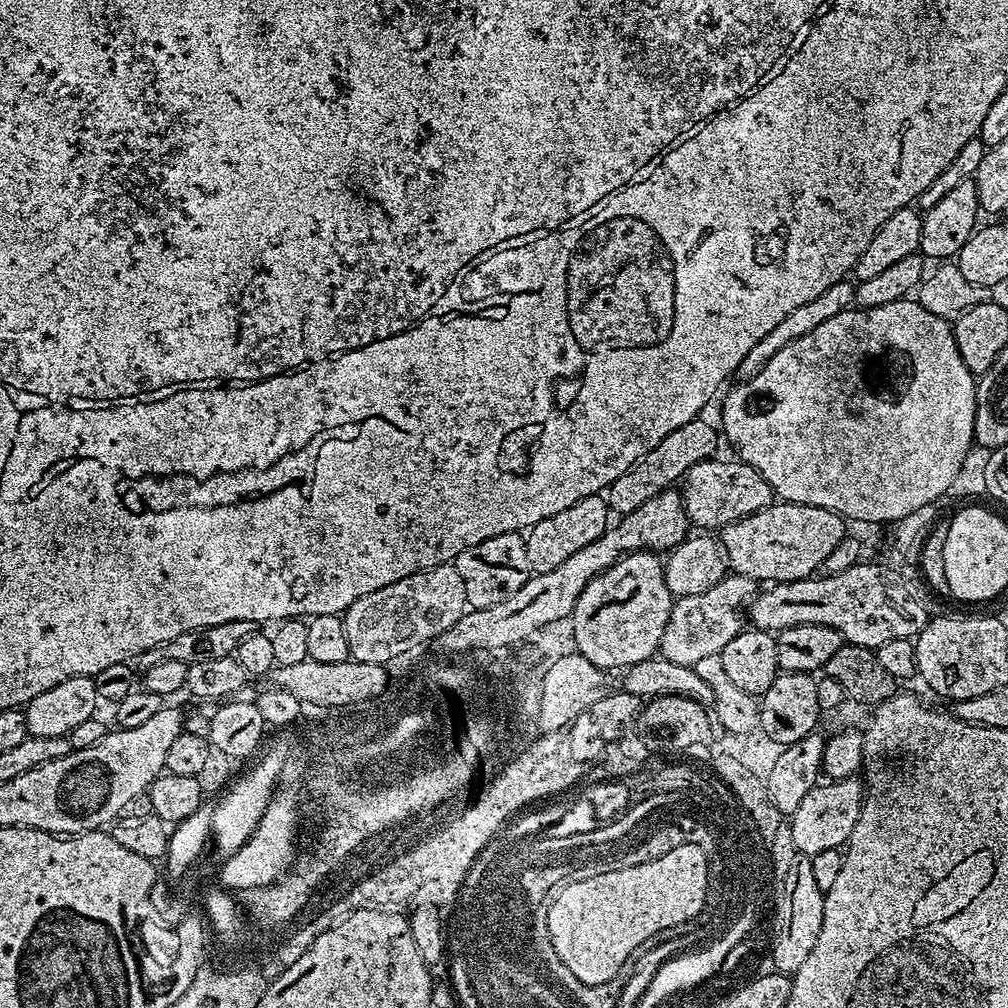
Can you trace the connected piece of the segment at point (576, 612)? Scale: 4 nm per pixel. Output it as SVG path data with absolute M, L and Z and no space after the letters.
M633 552L624 556L582 590L570 617L575 651L601 670L623 670L649 660L657 655L673 601L659 555Z

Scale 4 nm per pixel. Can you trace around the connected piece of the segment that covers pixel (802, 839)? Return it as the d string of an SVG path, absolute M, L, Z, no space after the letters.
M855 775L843 780L829 779L827 782L817 783L816 787L810 790L810 794L802 798L798 810L794 810L790 817L795 851L801 857L811 858L814 854L822 854L822 850L843 849L855 833L865 795L865 785Z

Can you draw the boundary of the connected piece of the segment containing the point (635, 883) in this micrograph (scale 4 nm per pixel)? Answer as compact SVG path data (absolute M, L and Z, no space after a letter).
M686 842L682 846L678 846L678 850L670 850L668 854L662 854L662 858L654 858L650 862L642 862L638 866L630 866L629 868L615 868L614 870L610 870L610 874L598 874L590 878L568 882L568 885L560 893L557 894L556 892L551 897L550 903L547 906L550 942L553 943L554 950L558 952L562 962L568 964L570 970L576 972L582 983L592 984L593 982L599 982L601 985L608 986L615 981L612 979L623 970L624 962L627 960L628 955L635 948L639 947L638 949L641 949L646 944L644 942L648 938L648 932L650 935L656 936L666 928L676 928L679 924L686 923L687 920L688 923L695 921L698 910L704 907L705 902L707 902L706 855L703 854L698 845Z

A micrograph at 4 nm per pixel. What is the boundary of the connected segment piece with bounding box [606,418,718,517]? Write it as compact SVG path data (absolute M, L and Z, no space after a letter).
M697 418L686 422L686 426L678 426L678 430L666 434L666 438L662 438L654 450L638 458L638 462L634 462L626 474L618 474L618 478L614 478L606 490L609 513L621 517L638 510L638 506L650 502L650 498L669 491L675 485L672 484L675 480L680 480L683 476L685 479L697 464L713 459L717 455L716 436L718 440L718 428L713 424L707 424L704 418Z

